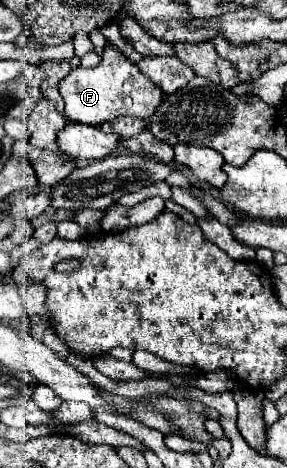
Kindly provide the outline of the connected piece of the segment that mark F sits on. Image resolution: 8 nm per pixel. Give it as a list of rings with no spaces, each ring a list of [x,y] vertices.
[[[107,44],[103,50],[103,58],[93,68],[73,68],[71,74],[59,84],[59,92],[65,100],[65,116],[79,124],[99,126],[105,120],[117,116],[137,116],[147,120],[157,112],[163,102],[163,90],[145,76],[137,64],[133,64],[119,48]]]

